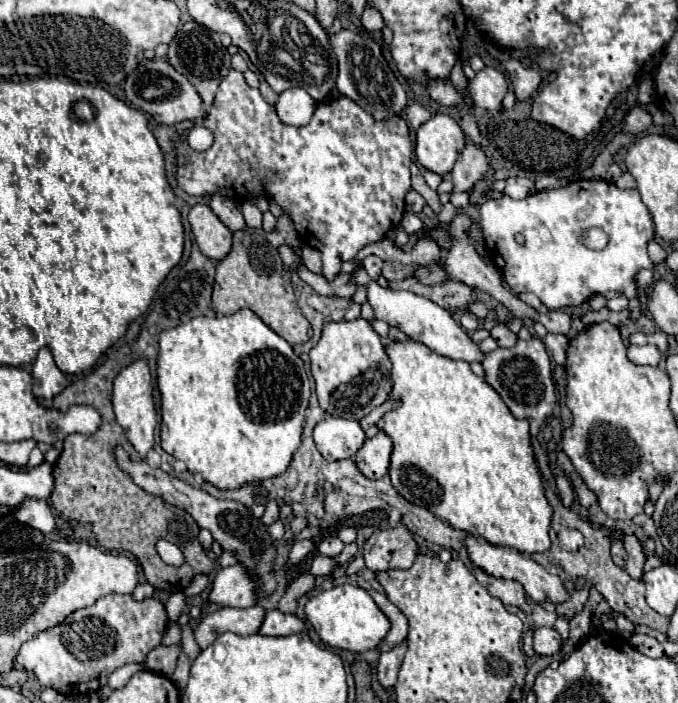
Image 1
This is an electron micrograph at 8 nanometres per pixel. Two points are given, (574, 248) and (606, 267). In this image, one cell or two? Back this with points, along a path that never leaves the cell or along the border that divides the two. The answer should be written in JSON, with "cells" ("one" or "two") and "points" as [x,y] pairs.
{"cells":"one","points":[[590,262]]}

